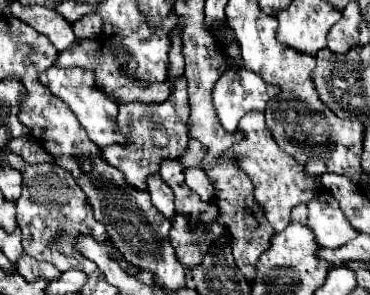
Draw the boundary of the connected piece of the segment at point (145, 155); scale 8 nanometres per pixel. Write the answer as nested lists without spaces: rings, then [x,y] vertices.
[[[180,78],[176,82],[174,94],[162,102],[162,104],[124,104],[118,108],[118,130],[128,138],[126,146],[116,146],[118,158],[114,158],[114,146],[104,148],[104,160],[124,172],[126,182],[138,190],[146,190],[146,178],[154,172],[158,172],[160,162],[166,158],[180,158],[188,144],[188,92],[186,92],[186,80]]]

